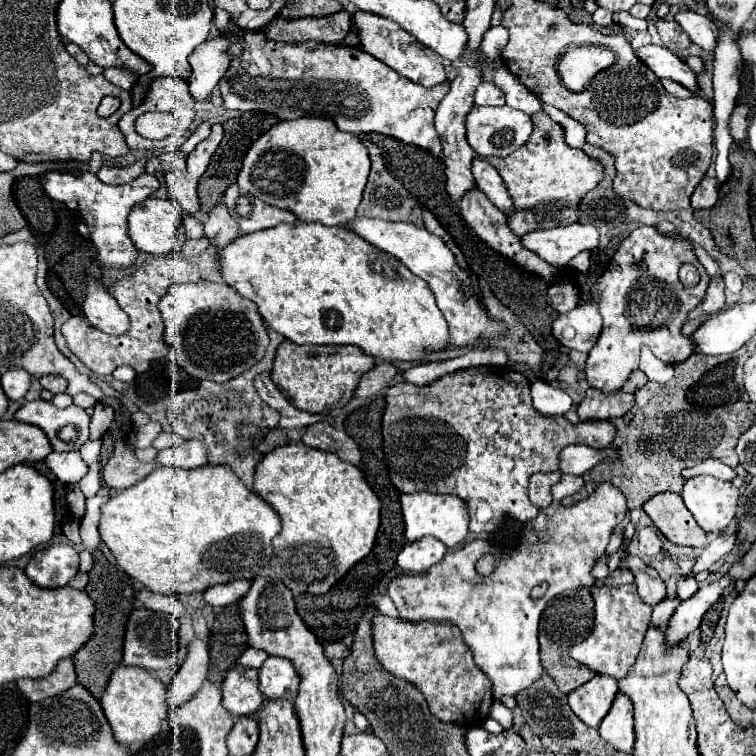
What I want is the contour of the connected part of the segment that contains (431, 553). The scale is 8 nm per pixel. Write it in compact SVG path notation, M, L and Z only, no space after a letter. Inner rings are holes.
M423 537L401 549L401 553L397 555L397 565L407 573L419 575L437 565L445 553L447 547L441 541L437 541L435 537Z

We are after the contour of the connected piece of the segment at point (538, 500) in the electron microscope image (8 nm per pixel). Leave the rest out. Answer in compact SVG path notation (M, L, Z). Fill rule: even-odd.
M561 471L535 473L529 481L529 499L533 505L547 507L551 503L551 487L561 479Z

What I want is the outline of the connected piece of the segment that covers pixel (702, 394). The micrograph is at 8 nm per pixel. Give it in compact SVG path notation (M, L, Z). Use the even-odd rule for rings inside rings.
M693 353L689 359L675 365L675 377L669 383L665 385L653 381L647 383L635 395L637 403L633 405L633 409L625 413L621 419L611 419L611 423L617 427L617 437L613 443L619 447L621 459L617 463L599 463L591 471L587 471L583 475L585 477L583 489L571 497L565 497L563 505L575 505L577 501L585 499L587 493L595 489L595 485L609 481L627 497L627 507L635 509L641 507L655 493L663 493L663 491L679 493L683 485L681 469L693 467L703 459L713 457L723 461L729 467L735 467L739 463L735 445L741 433L755 423L755 403L751 401L747 403L743 399L735 403L727 403L725 389L717 389L713 377L705 377L705 375L713 375L717 367L733 365L733 361L727 361L731 357L733 355L703 357ZM703 371L709 373L703 375ZM687 391L689 391L689 399L687 399ZM711 401L715 407L701 407L701 405L709 405Z

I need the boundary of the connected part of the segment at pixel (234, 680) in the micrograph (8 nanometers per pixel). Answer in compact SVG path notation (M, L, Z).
M235 665L223 681L223 707L233 715L253 715L261 709L265 697L257 687L257 669Z

